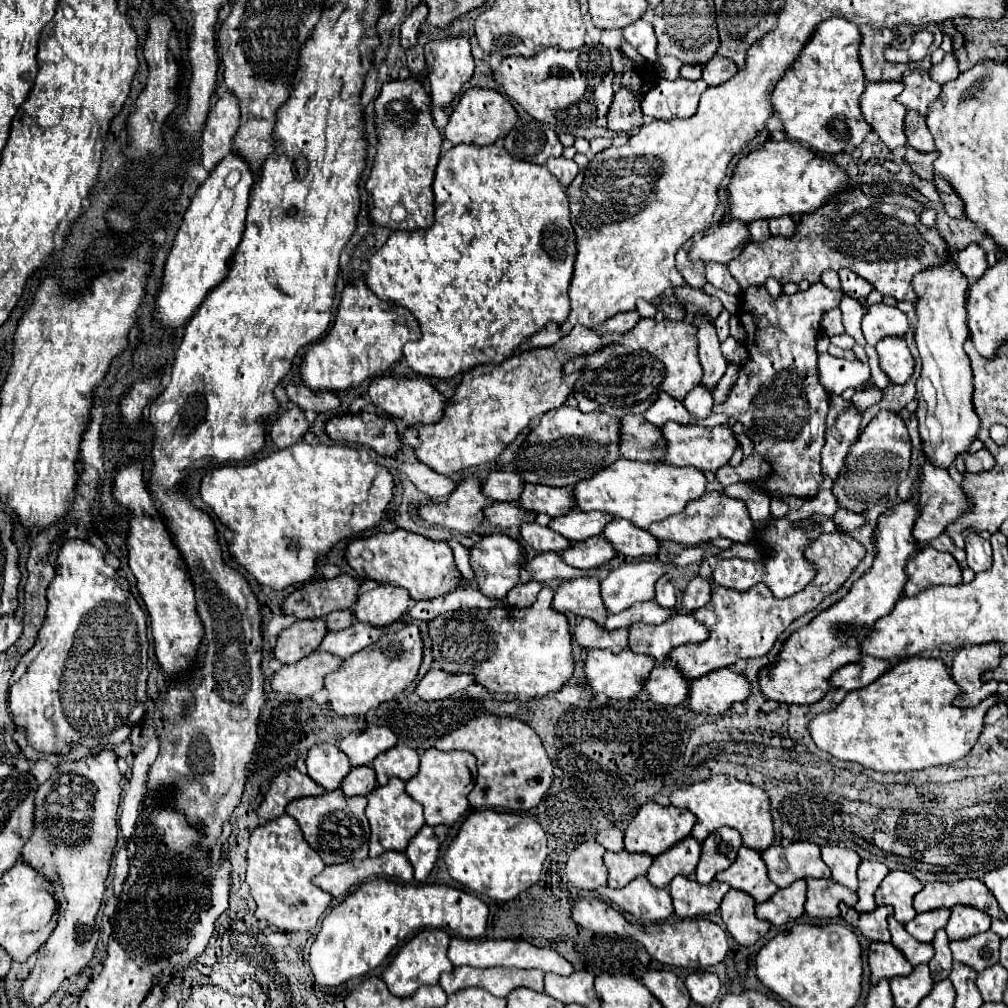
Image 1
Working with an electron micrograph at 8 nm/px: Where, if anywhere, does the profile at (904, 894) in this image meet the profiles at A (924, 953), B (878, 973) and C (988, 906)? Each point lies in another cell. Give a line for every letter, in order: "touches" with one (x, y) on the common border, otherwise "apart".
A: touches (897, 920)
B: apart
C: touches (913, 898)

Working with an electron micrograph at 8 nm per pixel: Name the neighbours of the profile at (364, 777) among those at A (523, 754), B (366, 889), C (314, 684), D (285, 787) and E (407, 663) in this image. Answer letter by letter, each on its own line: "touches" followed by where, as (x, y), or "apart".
A: apart
B: apart
C: apart
D: apart
E: apart

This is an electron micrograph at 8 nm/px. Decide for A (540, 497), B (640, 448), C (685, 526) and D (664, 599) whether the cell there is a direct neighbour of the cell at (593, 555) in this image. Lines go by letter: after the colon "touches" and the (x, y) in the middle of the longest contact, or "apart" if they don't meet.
A: apart
B: apart
C: apart
D: apart

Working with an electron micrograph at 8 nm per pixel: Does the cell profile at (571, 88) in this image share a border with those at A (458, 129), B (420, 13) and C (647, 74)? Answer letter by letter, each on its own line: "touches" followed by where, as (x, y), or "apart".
A: touches (505, 96)
B: apart
C: touches (612, 71)

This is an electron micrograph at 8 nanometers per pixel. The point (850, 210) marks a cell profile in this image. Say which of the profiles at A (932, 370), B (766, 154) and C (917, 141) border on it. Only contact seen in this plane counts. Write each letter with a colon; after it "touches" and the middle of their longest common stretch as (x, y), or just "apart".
A: touches (923, 270)
B: touches (825, 202)
C: apart

